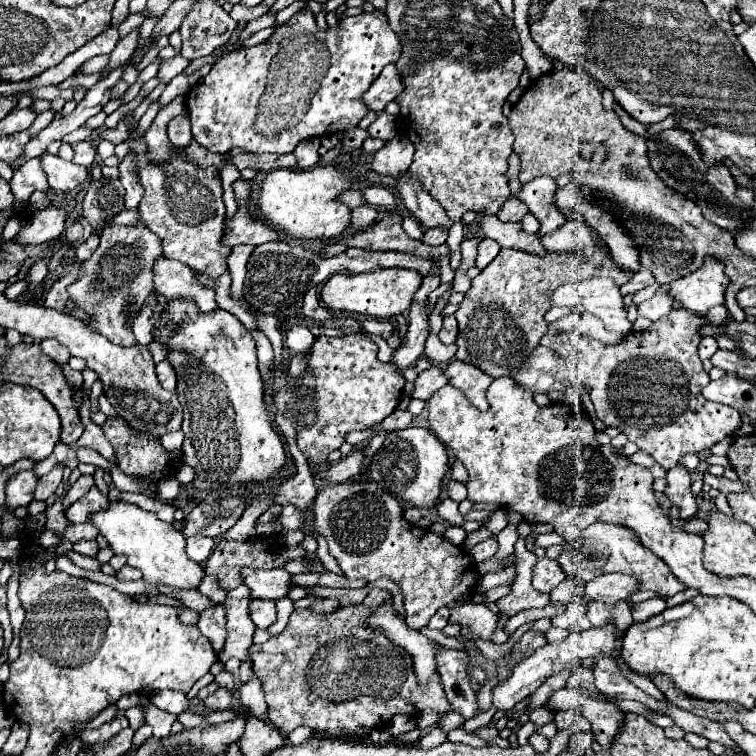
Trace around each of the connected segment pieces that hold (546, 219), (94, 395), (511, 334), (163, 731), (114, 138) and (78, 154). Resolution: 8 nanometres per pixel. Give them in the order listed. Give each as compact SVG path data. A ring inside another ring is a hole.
M541 176L523 184L523 190L519 194L519 200L525 202L529 212L541 222L539 234L555 232L557 228L561 228L561 224L565 224L565 216L553 206L555 190L555 180L549 176Z
M97 379L97 382L91 387L91 393L89 400L91 400L91 414L99 412L99 396L103 394L103 385L101 380Z
M599 246L593 258L587 262L579 254L533 256L527 252L503 248L499 256L493 258L491 264L471 280L471 288L455 312L459 324L455 358L481 368L493 378L513 376L513 372L525 362L525 356L531 356L547 332L547 322L543 316L551 308L549 294L573 278L587 276L591 266L603 264L615 268L609 252L601 250Z
M151 704L151 706L145 708L145 720L153 728L153 736L163 738L171 732L171 724L175 722L175 716L165 712L165 710L159 710L157 706Z
M121 120L119 124L117 124L117 128L115 130L101 130L101 138L107 138L107 140L111 140L111 142L115 142L115 144L119 144L119 142L123 142L127 136L129 136L129 132L131 132L133 128L127 128L125 126L125 120Z
M89 140L75 144L75 146L73 146L73 150L75 150L75 158L73 158L73 162L75 162L75 164L87 166L87 168L89 168L89 166L93 166L93 162L95 162L95 148L91 146L91 142L89 142Z

